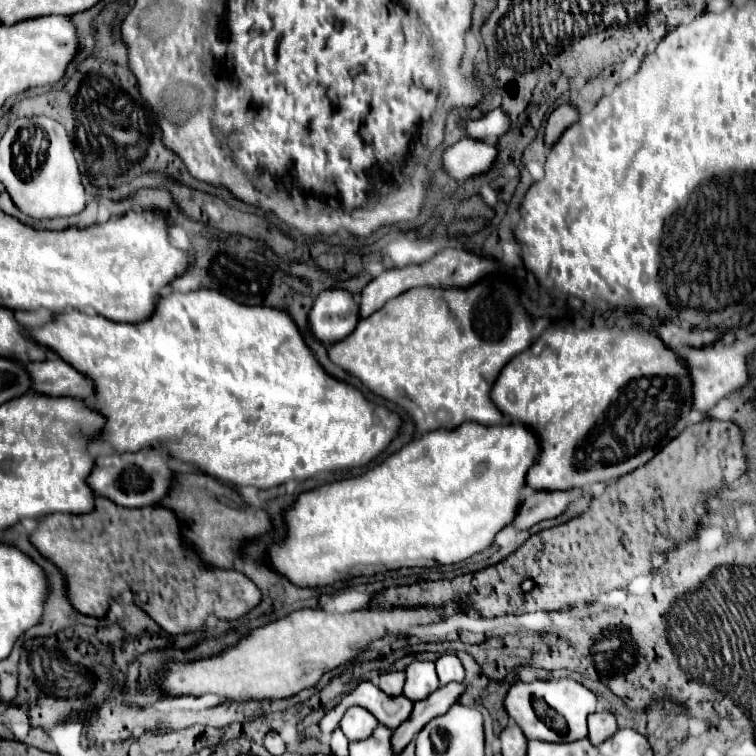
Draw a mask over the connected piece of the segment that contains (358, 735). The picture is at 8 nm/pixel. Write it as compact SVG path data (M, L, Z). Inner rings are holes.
M358 706L348 708L340 720L340 730L344 732L344 736L350 742L366 740L366 736L370 736L370 732L376 726L378 726L378 720L374 720L374 716L370 716L370 712L366 712L364 708L358 708Z

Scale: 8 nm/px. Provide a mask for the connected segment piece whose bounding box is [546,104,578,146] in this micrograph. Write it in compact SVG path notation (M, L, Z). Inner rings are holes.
M564 104L556 108L546 122L546 146L552 146L562 136L562 132L576 120L578 120L578 110L574 106Z

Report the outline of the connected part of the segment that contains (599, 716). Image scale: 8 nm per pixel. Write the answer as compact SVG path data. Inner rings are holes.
M594 712L588 716L588 740L592 746L600 746L616 730L616 718L610 712Z

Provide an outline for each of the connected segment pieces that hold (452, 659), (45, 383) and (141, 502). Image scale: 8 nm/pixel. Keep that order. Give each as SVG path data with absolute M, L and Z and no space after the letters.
M444 654L434 664L436 664L438 682L442 686L450 684L450 682L464 682L464 668L454 654Z
M48 358L42 362L26 364L26 372L32 380L30 390L46 396L70 396L84 404L94 402L92 382L86 380L80 372L68 366L60 358Z
M160 450L110 454L94 458L94 468L86 478L86 484L94 494L104 496L118 506L144 508L158 504L158 500L166 496L166 488L170 488L170 472L172 470L166 464L166 456Z

